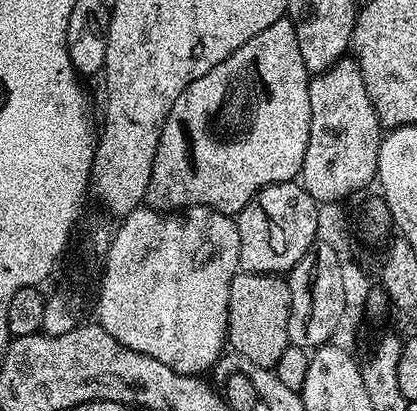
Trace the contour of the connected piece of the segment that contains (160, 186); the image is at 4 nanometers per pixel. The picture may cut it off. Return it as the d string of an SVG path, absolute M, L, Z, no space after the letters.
M289 17L276 20L248 44L236 48L228 60L216 64L212 72L192 80L180 100L172 104L160 134L152 180L148 180L145 205L152 210L181 212L188 206L211 206L222 214L236 216L265 186L293 182L301 175L304 152L308 152L310 105L308 88L311 75L296 44L296 28Z

